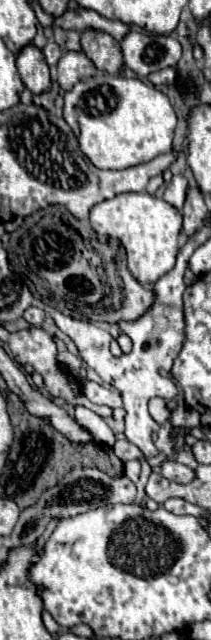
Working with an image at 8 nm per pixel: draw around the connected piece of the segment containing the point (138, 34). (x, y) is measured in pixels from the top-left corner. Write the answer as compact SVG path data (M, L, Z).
M132 29L122 39L124 63L140 77L156 73L166 67L174 67L182 55L178 39L170 35L154 35Z

